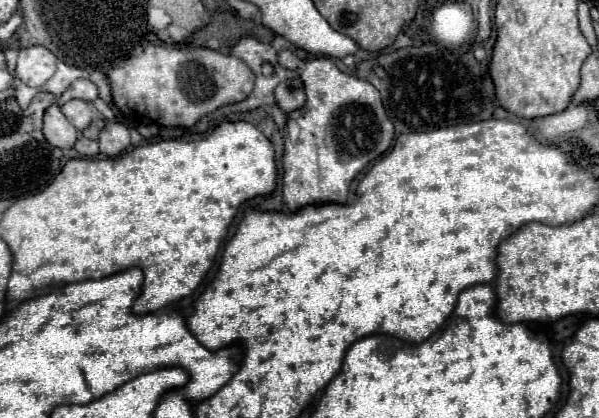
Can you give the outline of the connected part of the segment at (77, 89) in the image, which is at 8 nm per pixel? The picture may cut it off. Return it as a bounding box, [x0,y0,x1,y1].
[59,80,97,104]

